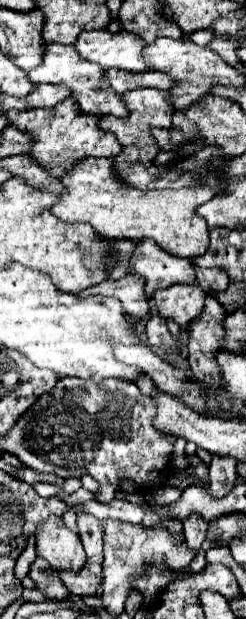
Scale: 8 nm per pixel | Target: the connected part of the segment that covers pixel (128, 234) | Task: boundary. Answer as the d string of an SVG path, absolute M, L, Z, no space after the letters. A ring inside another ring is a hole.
M82 158L60 180L64 190L52 206L52 214L64 222L86 222L104 240L154 240L162 250L180 258L196 258L208 250L206 222L194 210L216 194L214 188L196 186L152 192L124 188L116 180L112 158Z

